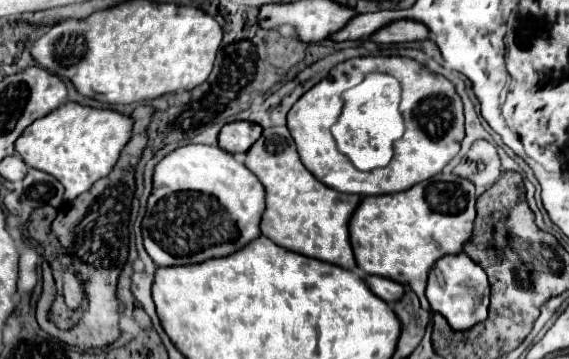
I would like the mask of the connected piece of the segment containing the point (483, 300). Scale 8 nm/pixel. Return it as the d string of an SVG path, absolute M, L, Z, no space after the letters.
M465 253L445 255L435 263L435 267L429 273L425 295L431 303L431 309L441 313L455 331L469 329L469 325L475 325L487 319L489 281L487 281L485 271Z

